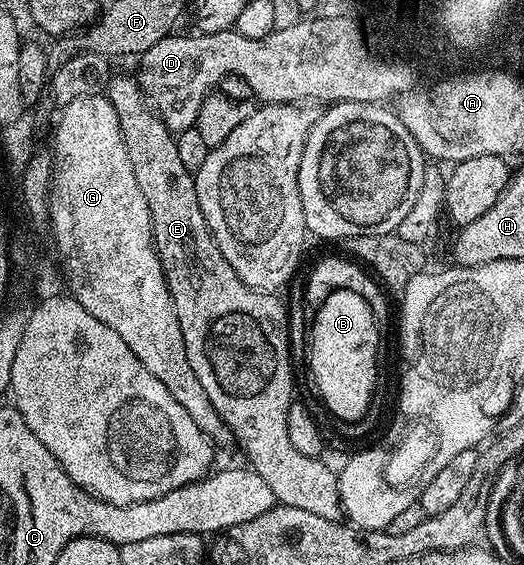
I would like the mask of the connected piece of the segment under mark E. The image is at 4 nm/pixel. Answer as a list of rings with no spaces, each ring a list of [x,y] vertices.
[[[114,73],[107,83],[107,96],[115,108],[115,116],[119,116],[123,144],[127,144],[127,157],[131,159],[131,172],[135,172],[135,180],[147,200],[147,208],[151,210],[153,243],[157,249],[159,264],[165,273],[167,288],[171,292],[191,372],[195,372],[196,379],[203,386],[203,392],[207,392],[207,400],[211,400],[215,412],[219,412],[219,416],[232,432],[236,445],[241,445],[241,450],[249,461],[246,463],[259,476],[263,476],[264,482],[271,487],[274,503],[303,508],[307,512],[315,512],[315,516],[340,519],[343,507],[335,470],[321,458],[303,456],[303,452],[299,452],[299,448],[291,444],[291,436],[287,432],[287,412],[295,401],[295,366],[289,353],[286,303],[282,299],[280,302],[276,293],[256,290],[243,284],[235,268],[227,264],[223,252],[219,252],[207,228],[203,208],[199,208],[199,192],[194,171],[188,170],[183,164],[175,134],[165,126],[160,115],[150,105],[138,79],[132,73]]]

